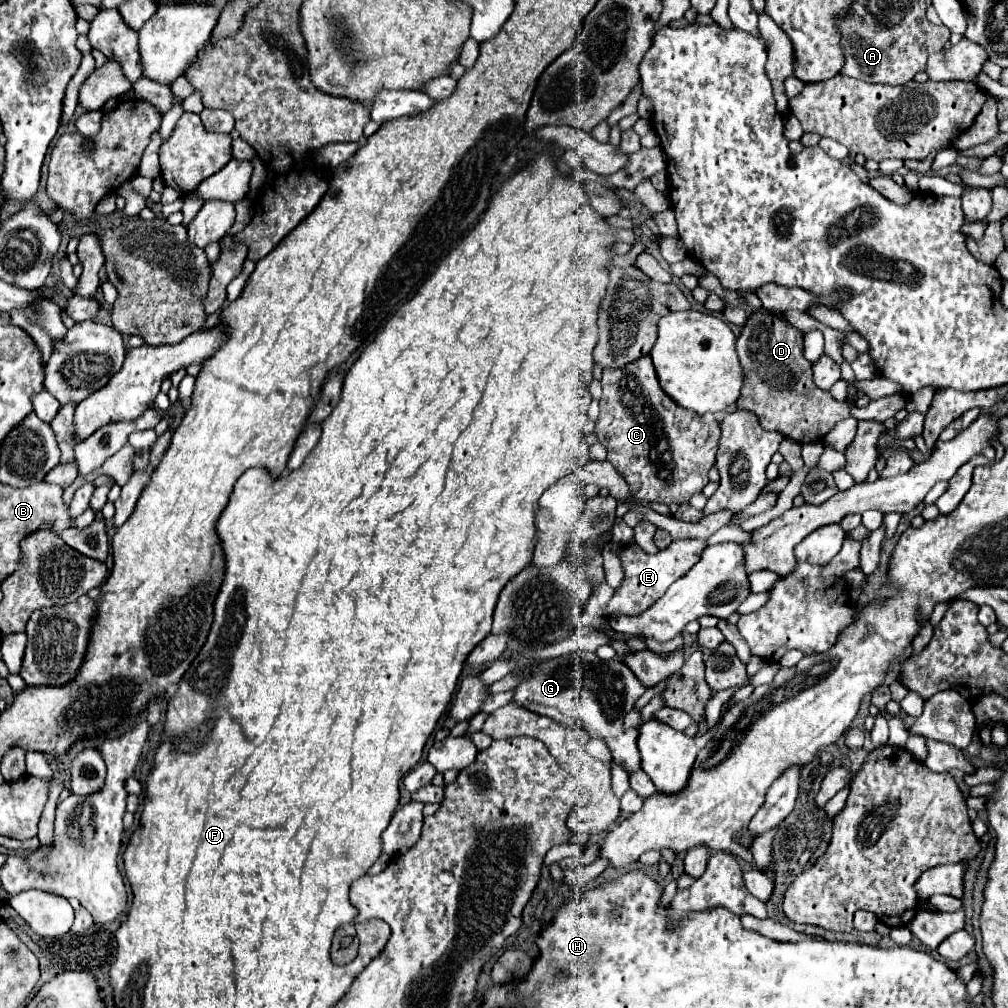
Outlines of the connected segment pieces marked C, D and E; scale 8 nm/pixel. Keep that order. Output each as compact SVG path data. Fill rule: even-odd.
M649 355L621 369L603 369L601 385L601 413L595 433L607 447L607 459L627 481L633 501L639 505L689 503L709 483L707 473L715 465L719 441L715 415L697 415L671 401L657 381Z
M759 309L749 315L737 339L737 355L745 373L737 407L753 411L763 429L777 431L799 443L817 443L839 421L851 417L845 401L837 401L829 391L813 385L813 363L803 357L803 333L781 313Z
M703 539L673 541L671 547L659 551L657 555L647 555L637 543L629 543L629 545L621 547L619 557L621 557L625 577L623 577L621 585L615 589L611 601L607 603L605 617L613 617L613 613L637 615L637 613L643 613L645 609L649 609L649 605L653 605L669 589L669 585L673 581L677 581L683 573L687 573L699 561L705 547L707 545Z

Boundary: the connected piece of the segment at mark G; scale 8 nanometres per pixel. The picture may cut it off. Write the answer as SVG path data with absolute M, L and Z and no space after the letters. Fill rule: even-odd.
M575 651L575 655L555 657L543 661L537 667L531 667L531 677L529 681L517 685L513 703L533 713L557 719L569 727L589 729L593 737L603 737L613 753L613 761L631 775L637 769L641 769L641 757L637 751L639 731L623 729L623 719L643 693L645 687L641 685L641 681L617 657L603 661L595 653ZM573 663L575 663L575 681L573 681Z

